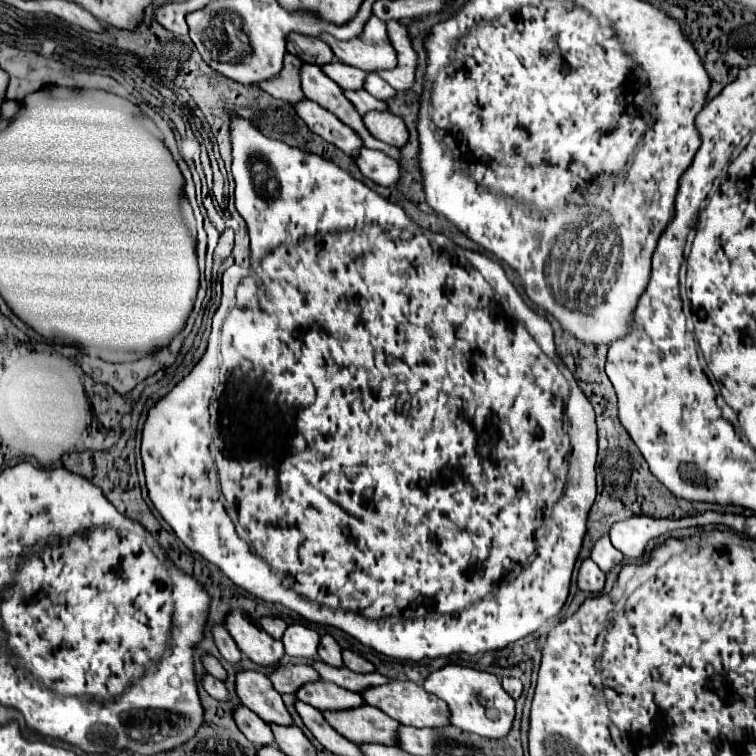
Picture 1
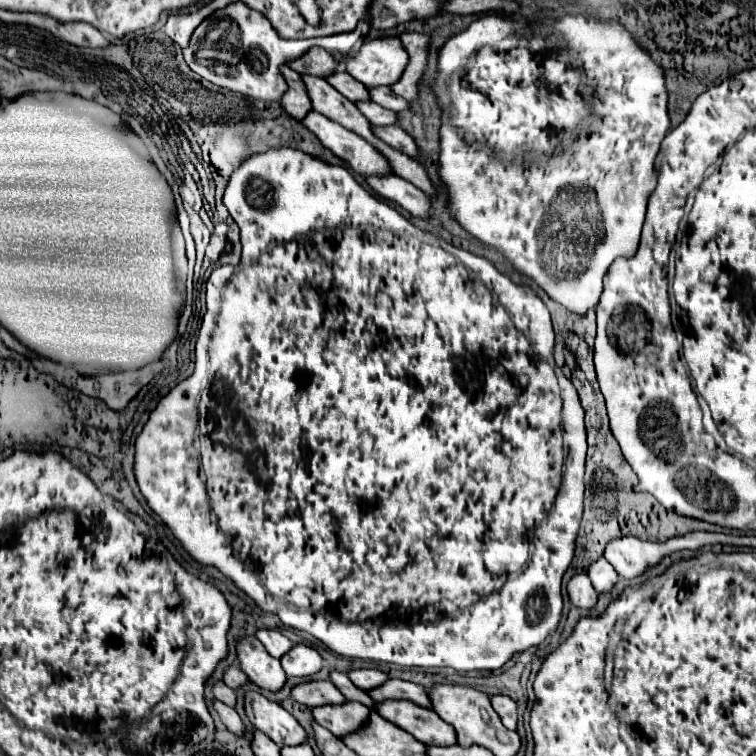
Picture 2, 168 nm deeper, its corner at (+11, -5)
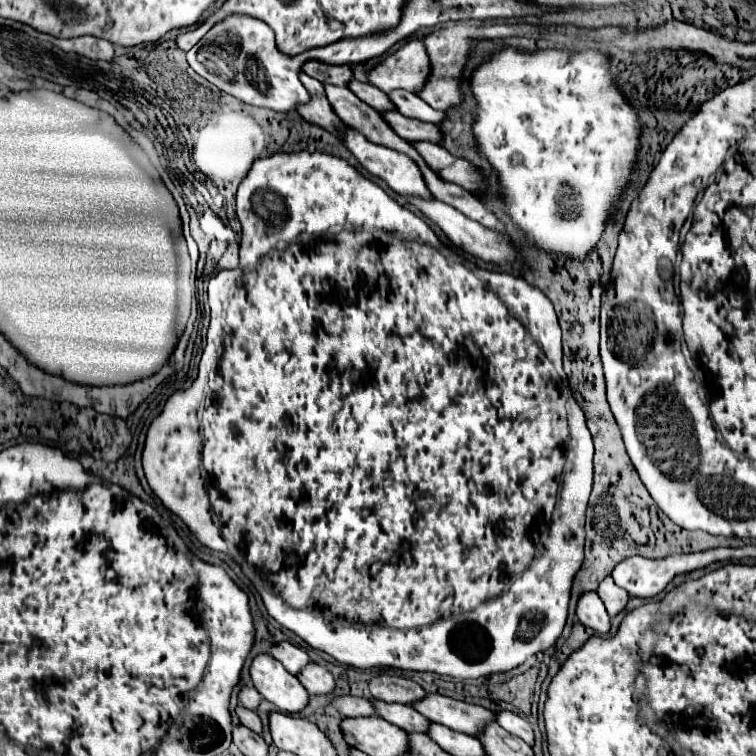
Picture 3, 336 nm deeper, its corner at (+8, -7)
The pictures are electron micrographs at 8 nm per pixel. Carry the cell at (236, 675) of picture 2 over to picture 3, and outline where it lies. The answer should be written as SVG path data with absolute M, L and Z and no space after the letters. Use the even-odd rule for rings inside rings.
M245 686L241 692L239 692L239 700L241 704L247 708L247 710L257 710L259 704L261 704L261 694L253 688L253 686Z

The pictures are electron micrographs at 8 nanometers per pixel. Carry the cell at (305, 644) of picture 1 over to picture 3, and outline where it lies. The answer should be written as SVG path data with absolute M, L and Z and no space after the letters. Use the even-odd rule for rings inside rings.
M309 664L307 668L301 670L301 674L297 676L301 680L301 684L307 688L309 694L331 694L335 690L335 678L329 670L325 670L319 664Z

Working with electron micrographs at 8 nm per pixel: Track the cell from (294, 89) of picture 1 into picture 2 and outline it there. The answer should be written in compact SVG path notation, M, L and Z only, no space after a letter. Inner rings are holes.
M286 64L280 66L280 72L288 84L288 90L282 94L280 98L280 106L296 120L302 120L306 116L306 112L312 110L312 104L306 96L304 84L300 80L300 74L296 74L292 68L288 68Z

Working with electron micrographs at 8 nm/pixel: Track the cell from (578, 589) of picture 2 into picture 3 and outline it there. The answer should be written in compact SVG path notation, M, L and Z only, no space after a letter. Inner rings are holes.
M585 592L581 596L577 602L577 618L583 626L593 628L597 634L607 634L611 628L611 618L597 592Z

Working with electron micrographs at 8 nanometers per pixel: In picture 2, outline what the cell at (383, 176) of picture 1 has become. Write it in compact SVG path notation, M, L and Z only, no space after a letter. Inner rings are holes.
M372 174L372 176L366 176L366 182L376 194L380 194L386 200L398 202L412 216L420 216L420 218L428 216L430 198L408 180L394 174L380 174L380 176Z

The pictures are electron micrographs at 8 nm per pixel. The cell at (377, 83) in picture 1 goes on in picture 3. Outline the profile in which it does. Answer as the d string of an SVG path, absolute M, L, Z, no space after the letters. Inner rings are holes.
M395 90L389 94L393 104L397 106L397 110L403 114L403 116L409 116L409 118L419 118L423 122L431 122L431 124L441 124L445 122L447 114L443 110L435 110L431 108L427 102L423 102L419 96L411 94L411 92L405 92L405 90Z

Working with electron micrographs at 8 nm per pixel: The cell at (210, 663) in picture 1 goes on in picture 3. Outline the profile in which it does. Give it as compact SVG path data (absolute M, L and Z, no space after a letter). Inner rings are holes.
M237 706L237 716L239 716L241 724L247 726L249 730L255 730L255 734L263 732L263 724L261 724L261 720L259 720L259 716L255 712L251 712L251 710L243 708L243 706Z

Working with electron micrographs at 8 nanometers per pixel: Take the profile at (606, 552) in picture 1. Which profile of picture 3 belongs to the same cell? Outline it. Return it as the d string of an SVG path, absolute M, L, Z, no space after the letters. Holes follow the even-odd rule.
M607 576L599 584L599 590L597 592L599 592L599 596L601 596L601 600L603 600L603 604L605 604L605 608L607 608L607 612L609 612L611 618L615 618L621 610L625 610L627 602L629 602L629 594L623 588L619 588L611 580L611 576Z

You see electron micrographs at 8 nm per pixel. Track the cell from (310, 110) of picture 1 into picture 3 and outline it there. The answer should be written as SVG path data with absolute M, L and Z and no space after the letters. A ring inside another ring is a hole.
M349 128L349 132L343 134L343 142L353 152L353 156L359 160L359 164L369 170L369 174L383 178L389 184L389 188L395 190L397 194L413 196L413 198L423 198L423 200L431 200L433 198L431 192L429 192L429 188L427 188L427 184L425 184L425 180L423 180L423 176L421 176L419 166L409 156L399 154L397 150L391 150L387 146L373 144L363 134L359 134L357 130L351 130L351 128Z

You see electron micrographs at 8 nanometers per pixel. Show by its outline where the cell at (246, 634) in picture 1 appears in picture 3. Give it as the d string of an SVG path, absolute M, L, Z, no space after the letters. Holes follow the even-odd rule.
M261 654L251 664L251 678L259 694L285 714L299 714L309 704L309 692L273 656Z

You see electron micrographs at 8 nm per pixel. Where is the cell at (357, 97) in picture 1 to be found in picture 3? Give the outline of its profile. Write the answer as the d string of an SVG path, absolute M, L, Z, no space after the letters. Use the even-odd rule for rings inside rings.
M385 112L383 118L399 136L403 136L409 142L423 142L423 140L435 142L435 144L443 142L443 132L441 132L441 126L437 124L427 124L415 118L407 118L399 112Z

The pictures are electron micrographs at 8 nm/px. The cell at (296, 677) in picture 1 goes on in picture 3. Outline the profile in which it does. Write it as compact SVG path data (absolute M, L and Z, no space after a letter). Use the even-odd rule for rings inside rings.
M341 696L333 702L333 706L343 712L349 718L359 718L359 716L377 716L371 700L365 698L355 698L355 696Z

